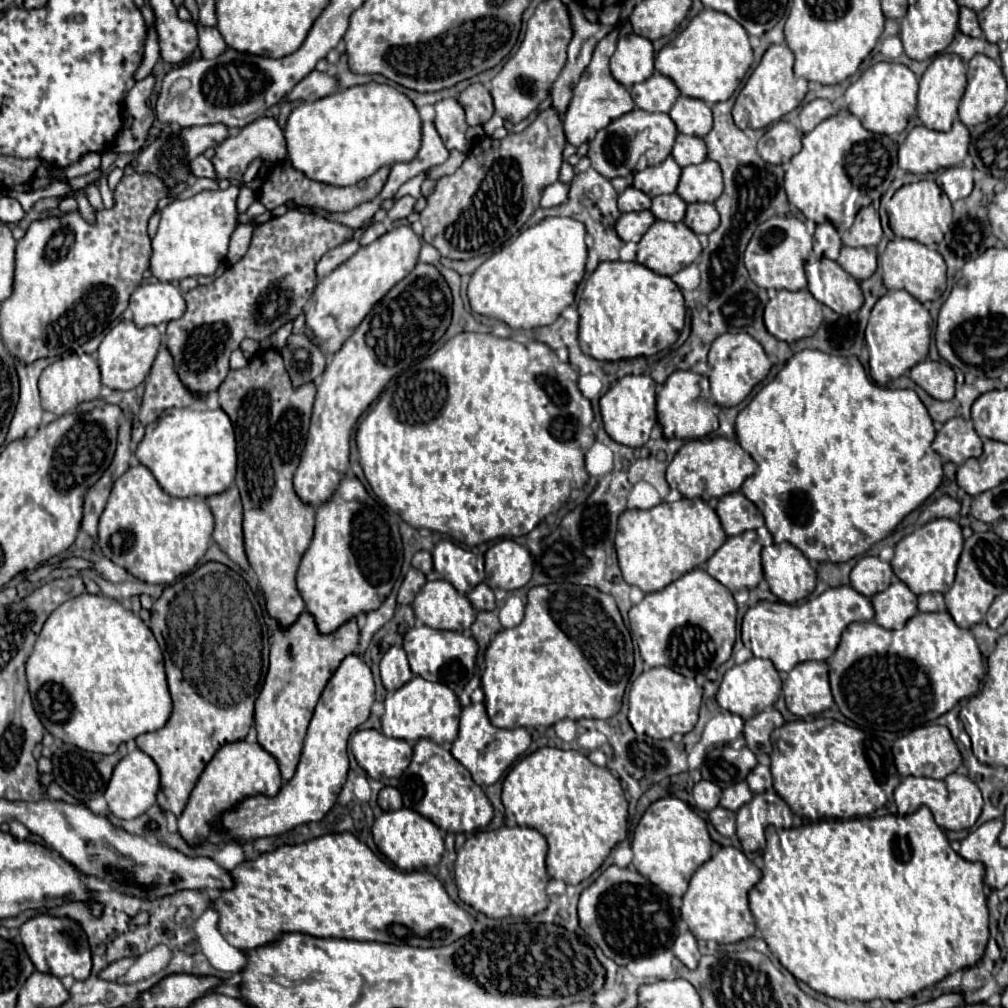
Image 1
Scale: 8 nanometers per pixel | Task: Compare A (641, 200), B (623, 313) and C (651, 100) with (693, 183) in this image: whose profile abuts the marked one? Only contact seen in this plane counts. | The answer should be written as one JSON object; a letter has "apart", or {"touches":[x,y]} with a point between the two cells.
{"A":"apart","B":"apart","C":"apart"}

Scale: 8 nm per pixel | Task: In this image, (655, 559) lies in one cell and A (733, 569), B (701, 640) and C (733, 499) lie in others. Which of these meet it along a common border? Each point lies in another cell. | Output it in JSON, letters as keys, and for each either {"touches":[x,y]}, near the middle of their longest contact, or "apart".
{"A":{"touches":[715,551]},"B":{"touches":[674,580]},"C":{"touches":[719,520]}}

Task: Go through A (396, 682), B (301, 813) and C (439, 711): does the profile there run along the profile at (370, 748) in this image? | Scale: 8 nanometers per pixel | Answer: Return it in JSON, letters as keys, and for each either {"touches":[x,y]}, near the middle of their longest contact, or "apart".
{"A":"apart","B":{"touches":[350,736]},"C":{"touches":[395,737]}}

